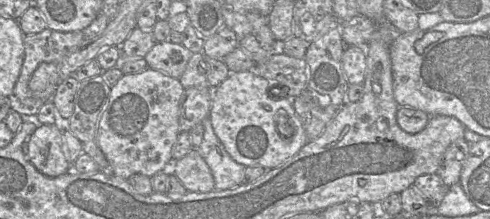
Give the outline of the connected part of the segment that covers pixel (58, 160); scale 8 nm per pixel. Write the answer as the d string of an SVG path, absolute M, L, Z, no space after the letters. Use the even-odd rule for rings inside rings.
M54 124L38 125L28 137L27 159L49 177L66 174L73 168L63 152L63 132Z

